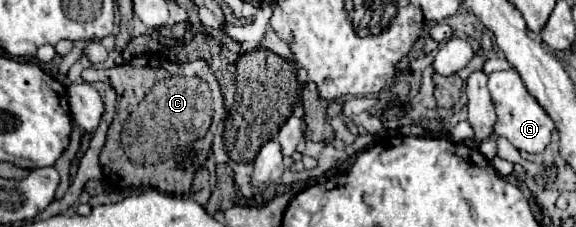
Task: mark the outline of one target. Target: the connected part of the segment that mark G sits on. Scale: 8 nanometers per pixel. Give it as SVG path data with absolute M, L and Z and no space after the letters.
M499 70L493 72L489 76L489 92L493 98L493 106L495 106L495 114L497 114L497 122L493 126L493 132L487 140L483 140L479 144L479 152L491 160L495 156L495 144L497 138L507 138L519 152L527 152L527 154L541 154L549 140L551 134L555 130L553 120L543 112L543 108L537 104L537 100L527 92L527 88L523 86L519 74L515 70Z

